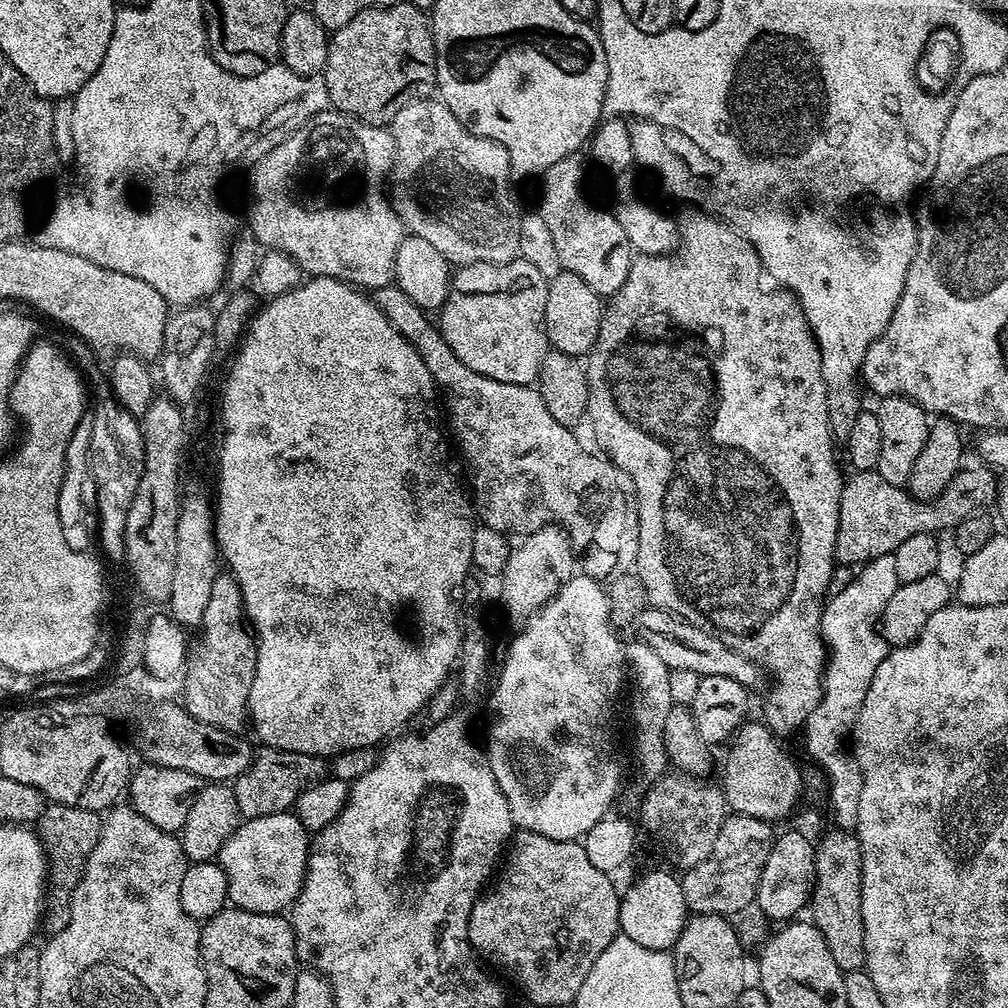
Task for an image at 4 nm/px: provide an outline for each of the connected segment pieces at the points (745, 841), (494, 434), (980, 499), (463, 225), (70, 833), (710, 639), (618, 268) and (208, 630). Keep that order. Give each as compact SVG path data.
M725 815L718 830L718 838L714 838L714 850L710 850L710 858L683 873L680 885L689 913L732 918L735 917L735 912L753 907L758 878L762 878L762 866L766 866L766 858L772 849L772 828L773 825L767 820Z
M395 283L387 284L381 288L375 289L371 293L372 300L380 307L382 314L386 314L386 318L394 326L394 330L401 332L414 346L414 350L418 350L418 354L422 358L422 362L426 362L426 370L430 370L433 380L436 381L439 391L442 393L442 400L448 403L448 412L446 408L446 420L452 423L452 432L456 435L456 440L460 443L460 452L464 455L464 460L468 463L468 468L472 471L472 488L470 484L470 496L474 501L474 512L478 517L479 523L486 527L493 527L505 534L513 534L512 532L520 532L519 534L527 534L537 532L539 528L549 526L559 526L567 531L568 539L572 542L572 551L578 557L579 567L582 569L583 575L592 577L593 580L601 582L611 581L617 576L625 575L626 570L631 569L635 565L638 558L638 502L636 501L636 491L634 490L634 482L630 482L630 474L626 474L626 470L622 470L617 464L613 464L611 460L603 455L591 456L582 445L576 441L576 436L571 427L560 425L554 420L549 410L546 410L546 404L540 397L535 387L527 384L507 384L506 382L494 382L494 378L486 378L482 374L478 374L474 370L470 370L470 366L466 366L456 357L454 350L450 350L450 346L446 346L446 342L442 338L439 327L435 323L428 321L429 313L425 309L419 308L414 302L410 302L410 298L406 298L406 290L397 288Z
M961 467L955 478L932 500L916 500L912 493L901 485L886 482L875 470L851 473L844 481L840 495L838 514L838 538L836 539L837 565L856 564L863 566L874 558L890 556L906 538L914 534L931 532L940 534L943 528L954 530L962 518L973 516L975 512L991 509L996 503L998 476L991 467Z
M439 98L428 99L411 100L408 104L404 104L398 110L398 114L394 114L394 118L390 121L390 131L394 138L394 146L396 147L396 162L392 165L390 173L392 209L400 215L400 221L411 235L418 238L426 238L426 242L430 242L430 246L438 249L438 254L442 254L448 259L449 265L463 266L465 264L477 264L483 260L500 262L517 259L522 209L516 205L516 200L512 197L512 188L508 185L508 179L513 179L514 176L512 164L508 160L508 149L503 148L498 142L486 139L485 136L479 136L471 132L462 121L454 118L454 114L444 104L443 100Z
M49 803L34 825L34 831L40 837L40 845L48 857L48 879L50 887L46 892L46 903L42 913L42 928L53 935L56 928L67 926L70 920L72 892L80 875L84 872L86 850L91 850L98 842L102 816L99 812L82 810L78 806Z
M645 606L636 616L635 628L638 639L650 646L650 650L655 650L658 658L662 658L662 662L666 662L670 670L694 670L694 674L699 676L734 678L734 682L749 690L755 689L755 684L759 682L760 676L762 677L756 661L747 660L742 654L738 654L738 650L730 650L726 642L718 642L718 638L706 634L706 630L698 630L698 626L686 622L681 616L675 616L673 612Z
M584 154L567 156L562 158L562 162L554 162L554 166L550 166L542 173L541 180L544 181L540 184L538 211L542 222L546 222L550 235L554 237L554 247L558 250L558 262L561 269L570 274L578 274L578 278L582 278L582 282L586 282L586 286L590 286L590 290L597 292L601 298L611 298L616 295L622 282L626 282L626 274L634 259L634 249L613 213L608 210L603 212L602 209L592 205L592 200L588 197L588 179L592 176L591 167L593 168L593 165L589 157Z
M230 574L217 575L214 590L210 594L210 603L206 606L206 614L198 629L200 641L197 644L195 641L182 673L182 681L184 680L182 703L190 715L210 726L218 726L222 730L235 733L239 733L240 727L249 719L250 682L254 682L256 669L256 642L253 633L242 623L244 619L244 599L238 582Z

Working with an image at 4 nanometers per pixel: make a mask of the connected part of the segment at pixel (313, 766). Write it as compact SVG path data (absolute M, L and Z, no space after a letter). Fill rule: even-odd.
M260 750L255 753L252 765L239 776L231 785L234 798L238 798L238 810L244 820L262 818L266 814L278 814L279 812L289 811L295 805L296 799L301 792L307 790L312 784L325 779L326 764L319 756L310 754L298 754L293 757L290 752L278 752L275 750Z

